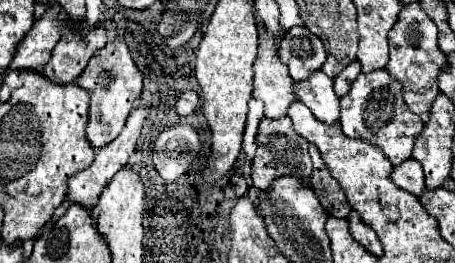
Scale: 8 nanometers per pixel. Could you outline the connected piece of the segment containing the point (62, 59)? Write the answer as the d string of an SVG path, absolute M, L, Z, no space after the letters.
M102 27L90 29L86 35L64 33L52 49L52 59L40 73L58 85L68 85L86 69L90 57L106 43L108 39Z

